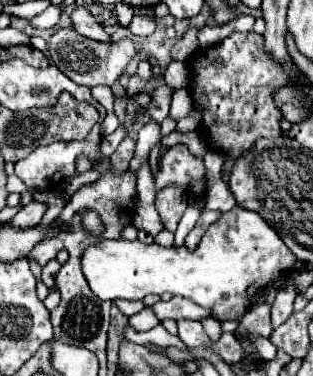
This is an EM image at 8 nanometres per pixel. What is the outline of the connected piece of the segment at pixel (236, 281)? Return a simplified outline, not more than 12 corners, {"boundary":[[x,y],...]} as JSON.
{"boundary":[[232,207],[194,251],[102,239],[82,273],[104,301],[168,291],[238,321],[296,257]]}

